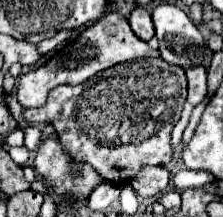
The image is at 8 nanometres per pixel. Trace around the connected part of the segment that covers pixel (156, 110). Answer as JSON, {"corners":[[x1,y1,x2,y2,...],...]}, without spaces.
{"corners":[[160,57,134,59,126,63,118,63,112,69,104,69,96,73,88,81,80,85,60,85,52,89,46,105,36,109,26,109,24,117,30,123,50,123,56,133,60,145,66,149,66,155,72,159,72,173,78,177,78,165,90,165,102,177,102,181,110,183,126,183,134,173,144,169,146,165,166,165,172,159,170,149,170,133,176,121,182,115,182,107,186,101,186,73,178,65,170,65]]}

